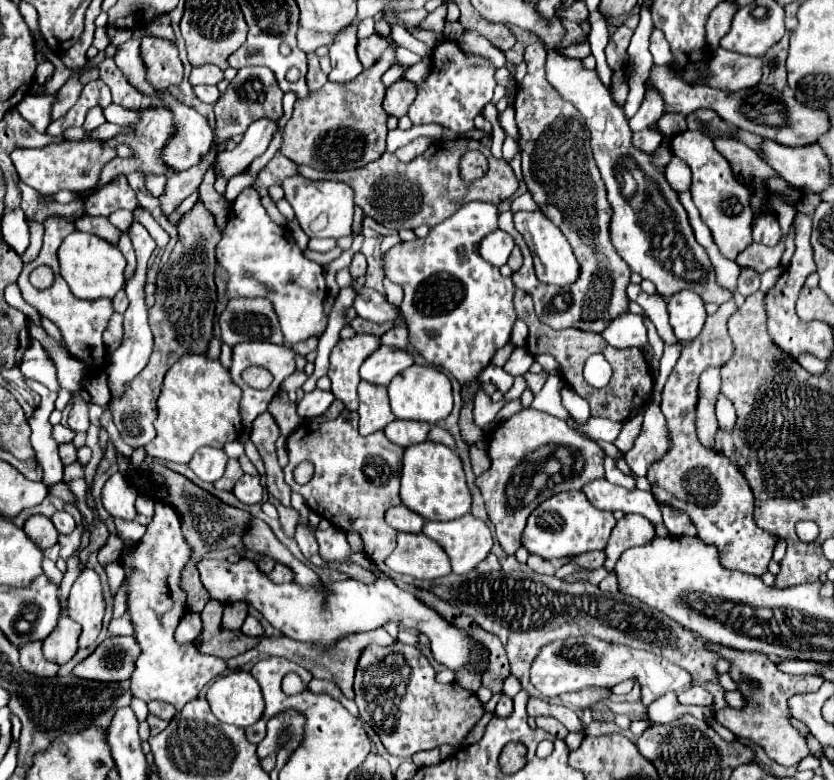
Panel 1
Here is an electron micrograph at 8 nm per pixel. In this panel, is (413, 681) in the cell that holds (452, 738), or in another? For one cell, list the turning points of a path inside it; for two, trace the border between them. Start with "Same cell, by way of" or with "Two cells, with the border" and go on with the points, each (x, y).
Same cell, by way of (450, 730), (423, 704)

